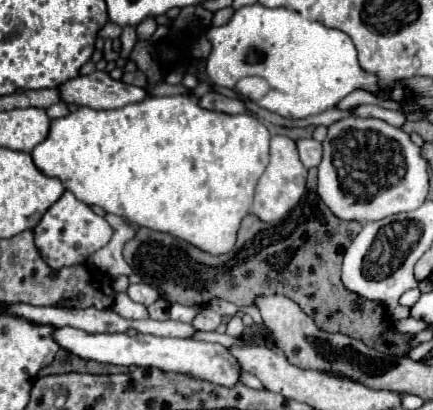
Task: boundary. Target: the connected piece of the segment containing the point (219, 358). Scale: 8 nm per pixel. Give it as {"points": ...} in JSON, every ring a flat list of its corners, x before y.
{"points":[[53,328,53,340,67,352,79,356,81,360,95,360,103,364,115,364,115,366,155,366,165,372,181,372,191,374,195,378,221,384,221,386,233,386,239,382,239,364,237,360,223,348,221,344,211,342,197,342,191,338,171,338,171,336,153,336,153,334,91,334,79,328]]}

